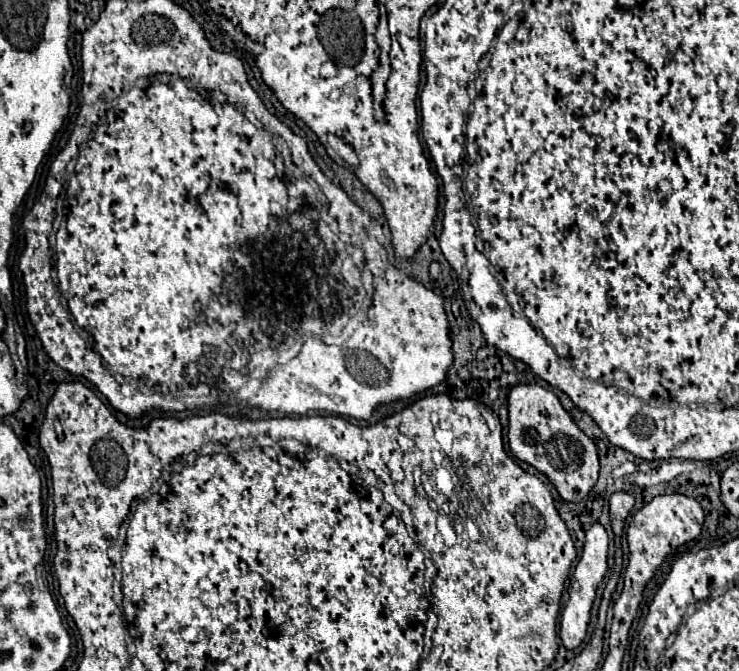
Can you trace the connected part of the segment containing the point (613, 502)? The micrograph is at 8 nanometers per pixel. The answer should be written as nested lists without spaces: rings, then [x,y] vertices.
[[[619,491],[619,493],[613,493],[611,499],[609,499],[609,507],[611,507],[611,523],[613,523],[613,533],[617,537],[617,543],[621,539],[621,533],[623,533],[623,525],[631,513],[635,505],[635,499],[631,497],[631,494],[625,493],[625,491]]]

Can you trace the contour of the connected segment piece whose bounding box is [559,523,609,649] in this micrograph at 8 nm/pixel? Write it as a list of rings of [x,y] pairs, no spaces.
[[[593,523],[593,527],[587,531],[587,541],[583,547],[583,555],[579,559],[579,563],[575,565],[571,583],[567,587],[569,591],[569,601],[561,613],[561,641],[565,645],[565,649],[575,649],[581,645],[581,641],[587,635],[587,625],[589,625],[589,617],[591,617],[591,607],[593,607],[593,599],[597,595],[597,587],[603,581],[605,573],[607,573],[607,549],[609,549],[609,537],[607,531],[601,523]]]

